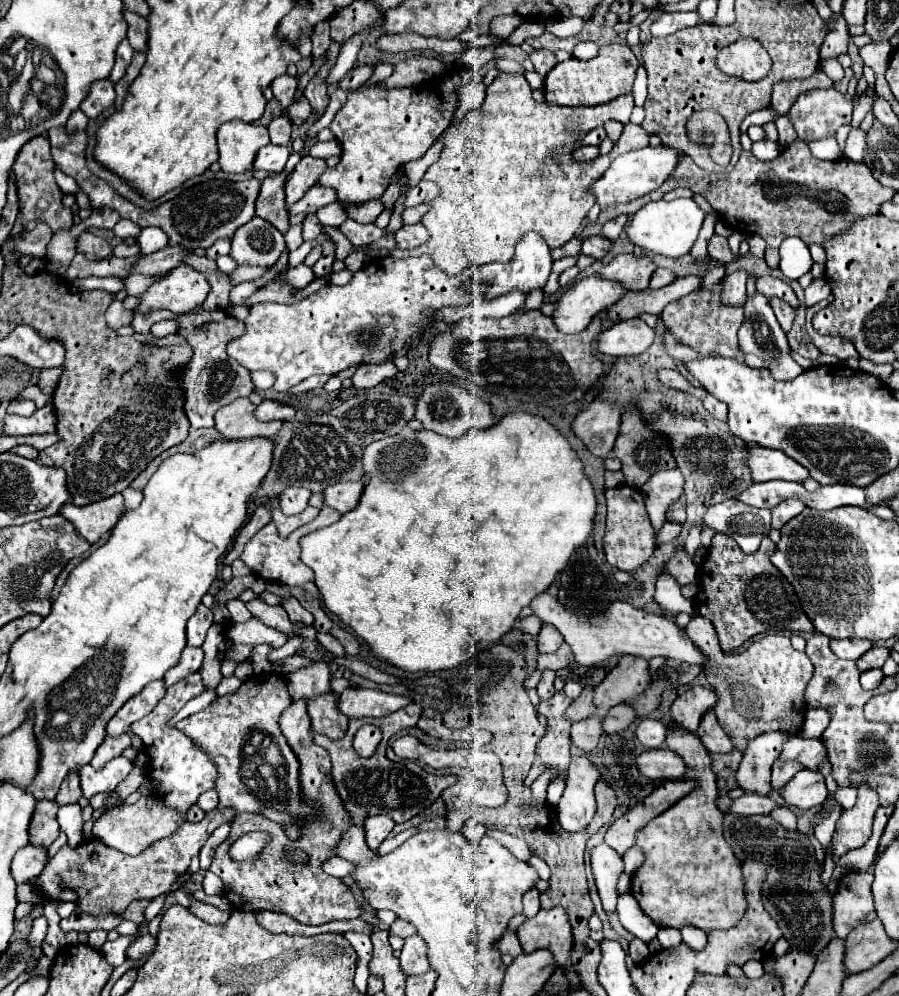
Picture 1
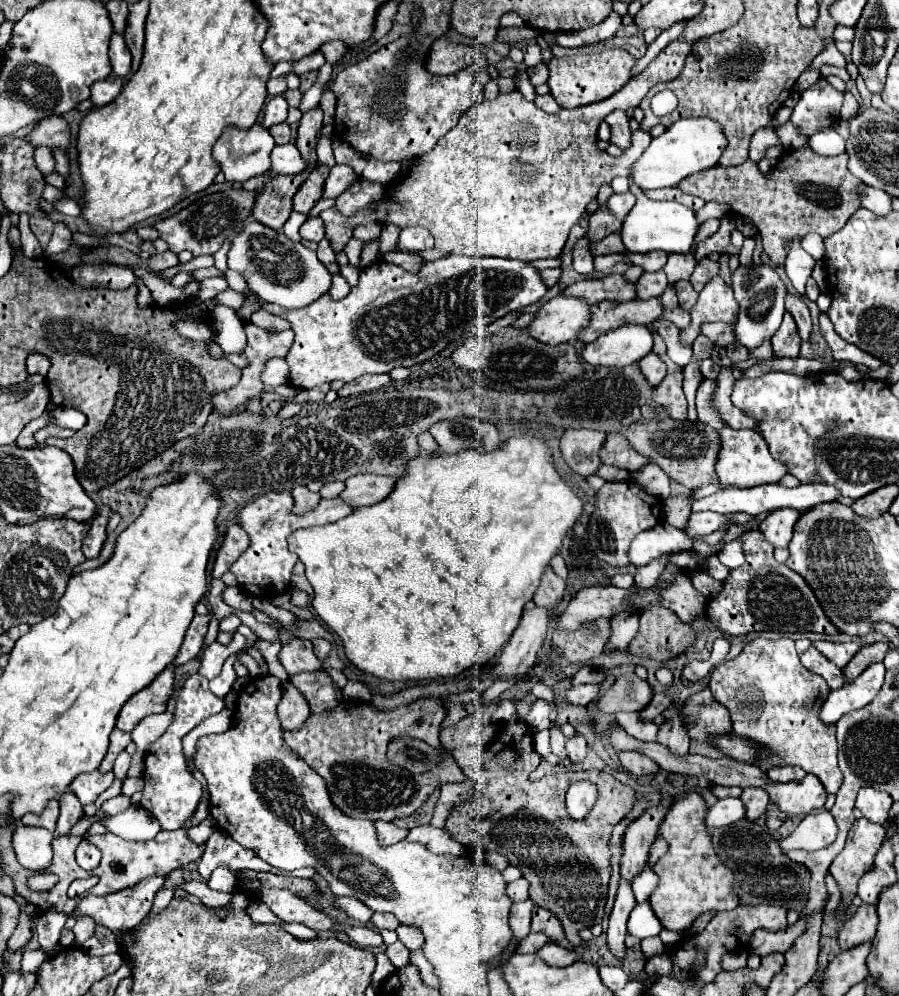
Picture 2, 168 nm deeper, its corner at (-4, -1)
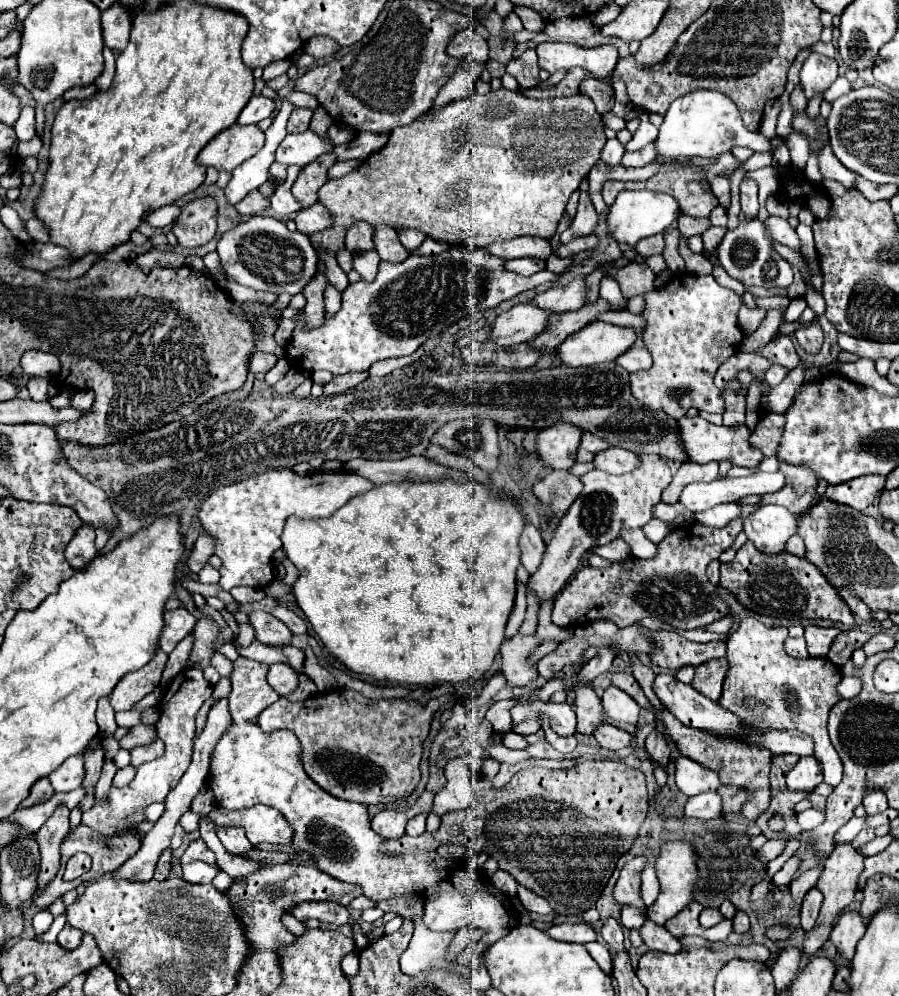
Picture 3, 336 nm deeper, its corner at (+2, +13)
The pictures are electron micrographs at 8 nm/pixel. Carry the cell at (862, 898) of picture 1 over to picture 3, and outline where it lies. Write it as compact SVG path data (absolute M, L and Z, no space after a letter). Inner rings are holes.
M856 910L844 912L840 914L840 918L832 928L830 942L840 950L844 958L852 958L856 952L856 944L864 936L864 932L866 932L866 922L862 914Z

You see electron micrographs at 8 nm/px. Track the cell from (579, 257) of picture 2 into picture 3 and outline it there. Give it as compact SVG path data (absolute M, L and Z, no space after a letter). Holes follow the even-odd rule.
M584 180L582 188L580 188L582 194L580 194L578 212L576 212L576 216L574 216L574 220L572 220L572 224L570 224L570 228L560 236L562 244L568 244L568 242L572 242L574 238L580 238L580 236L588 236L588 234L592 234L594 228L598 226L598 214L594 212L592 202L590 202L586 190L588 190L588 184L586 184L586 180Z

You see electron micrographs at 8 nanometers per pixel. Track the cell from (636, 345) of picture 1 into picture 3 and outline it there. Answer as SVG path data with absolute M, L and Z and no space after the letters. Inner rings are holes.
M594 322L566 338L558 346L558 356L566 366L592 366L616 360L636 342L634 328Z

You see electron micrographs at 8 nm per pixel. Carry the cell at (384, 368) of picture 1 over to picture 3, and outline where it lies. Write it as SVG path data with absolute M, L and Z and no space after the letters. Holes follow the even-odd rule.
M362 370L362 372L348 372L348 374L342 374L342 376L334 376L334 378L324 386L324 394L326 394L326 396L342 394L342 392L354 388L356 384L364 382L366 378L368 378L368 370Z

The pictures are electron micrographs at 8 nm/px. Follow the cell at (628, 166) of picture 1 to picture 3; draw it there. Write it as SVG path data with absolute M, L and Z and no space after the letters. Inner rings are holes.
M714 90L690 92L678 100L674 100L664 116L664 122L658 130L658 138L652 142L656 148L656 156L660 158L714 158L724 152L730 152L734 146L748 146L754 152L776 152L782 144L780 136L766 138L760 132L750 132L742 126L742 118L738 108L728 96L722 96Z

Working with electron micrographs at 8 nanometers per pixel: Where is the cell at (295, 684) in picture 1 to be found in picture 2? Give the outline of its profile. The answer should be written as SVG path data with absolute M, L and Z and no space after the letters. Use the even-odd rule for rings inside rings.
M290 640L282 646L278 652L280 664L286 668L288 674L300 674L300 672L312 672L322 670L322 662L314 656L312 644L308 640Z

